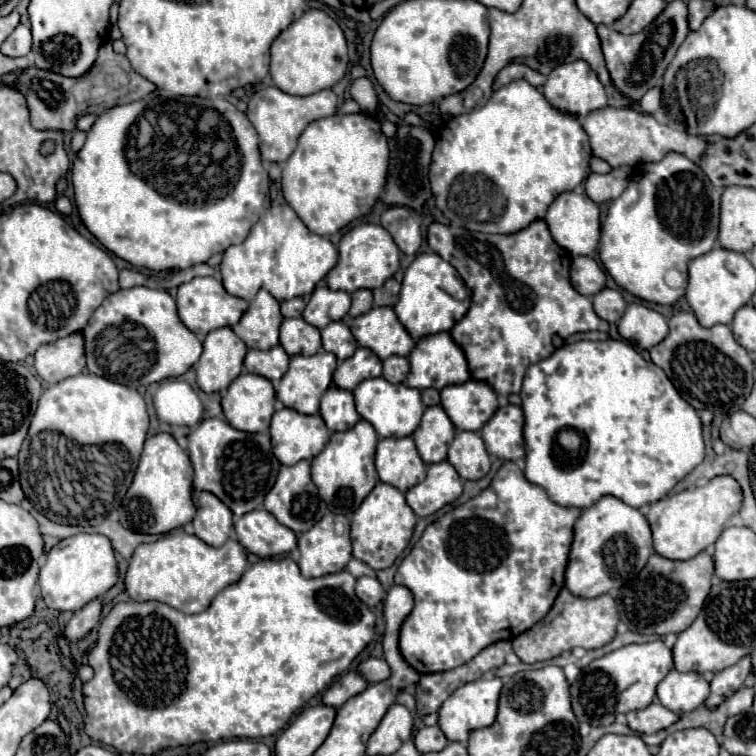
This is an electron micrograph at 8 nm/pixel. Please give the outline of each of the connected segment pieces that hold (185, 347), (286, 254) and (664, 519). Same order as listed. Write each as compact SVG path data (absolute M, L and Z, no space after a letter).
M135 286L105 298L83 330L89 372L141 388L185 374L201 356L201 340L177 316L175 300L165 290Z
M289 204L271 206L261 220L251 228L243 244L229 246L221 260L223 286L231 296L253 300L259 288L265 286L279 302L295 296L307 296L337 264L337 250L329 238L309 232Z
M715 476L705 486L689 488L653 502L647 520L653 530L655 552L669 560L689 560L697 556L719 538L731 516L739 512L741 504L743 492L733 476Z

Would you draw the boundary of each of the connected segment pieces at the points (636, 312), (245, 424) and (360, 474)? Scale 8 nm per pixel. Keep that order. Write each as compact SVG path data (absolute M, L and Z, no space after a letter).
M629 304L617 328L619 328L619 334L629 344L645 348L645 350L659 344L669 332L667 320L659 312L643 304Z
M239 374L223 392L223 414L227 422L243 432L267 432L275 412L275 390L257 374Z
M359 420L353 428L345 432L335 432L329 444L313 458L311 462L313 482L317 484L321 498L325 500L331 512L351 516L365 500L365 496L373 490L373 486L379 482L373 464L375 446L377 446L375 428L367 420Z

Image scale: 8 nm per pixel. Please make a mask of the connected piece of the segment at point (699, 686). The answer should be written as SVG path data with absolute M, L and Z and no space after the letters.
M671 670L657 686L659 702L677 714L693 712L705 702L707 696L709 682L697 672L681 674L677 670Z

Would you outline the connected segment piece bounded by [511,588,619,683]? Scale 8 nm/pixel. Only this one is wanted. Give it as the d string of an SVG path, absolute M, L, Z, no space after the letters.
M563 588L563 590L561 590L561 594L557 596L557 600L555 600L553 608L549 610L549 616L551 616L551 618L545 618L545 620L541 620L541 622L539 622L539 624L535 624L533 628L529 628L529 630L527 630L527 632L523 632L521 636L517 636L517 638L511 642L511 644L513 644L513 652L515 652L515 654L517 654L517 656L519 656L523 662L527 662L527 664L535 664L535 662L543 662L543 660L548 660L548 662L558 665L559 667L563 668L567 681L569 683L573 683L575 680L577 680L577 678L579 678L579 674L581 674L583 671L575 663L569 663L565 667L562 667L561 654L563 654L563 652L567 652L567 650L573 650L573 648L585 648L585 650L593 650L593 648L603 648L605 644L609 644L609 642L615 638L615 628L617 628L617 622L619 622L619 612L617 612L615 600L613 600L609 594L601 594L601 596L597 596L597 598L579 598L579 596L573 596L573 594L567 590L567 588Z

